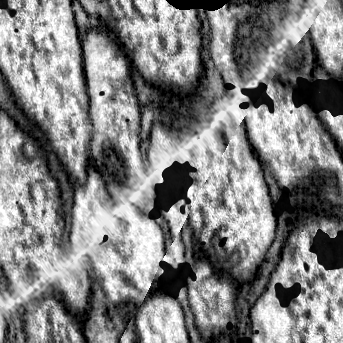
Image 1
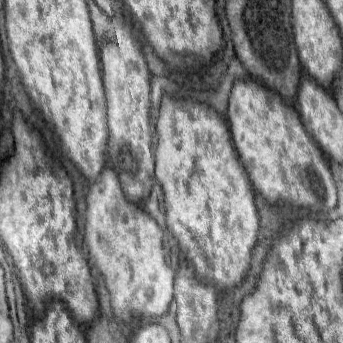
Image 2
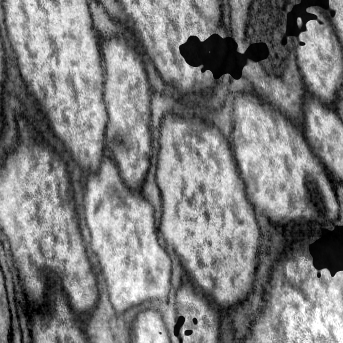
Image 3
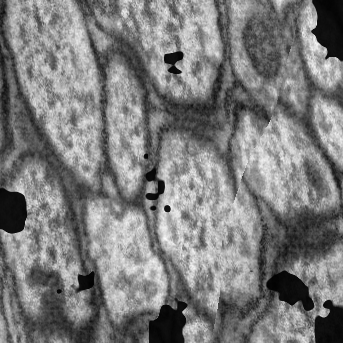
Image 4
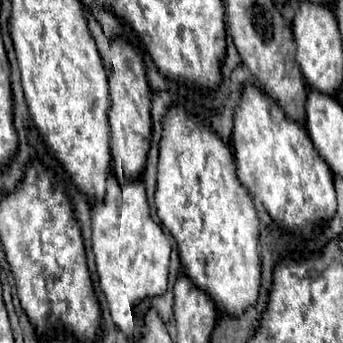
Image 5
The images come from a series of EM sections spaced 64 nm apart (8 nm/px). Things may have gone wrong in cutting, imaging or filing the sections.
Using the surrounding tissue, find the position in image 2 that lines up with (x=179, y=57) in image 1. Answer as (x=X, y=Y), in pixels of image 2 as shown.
(x=190, y=25)

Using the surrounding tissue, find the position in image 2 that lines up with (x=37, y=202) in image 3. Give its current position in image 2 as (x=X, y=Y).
(x=39, y=216)

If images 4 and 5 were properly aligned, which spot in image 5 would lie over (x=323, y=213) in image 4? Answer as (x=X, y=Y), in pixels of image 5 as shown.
(x=319, y=211)

